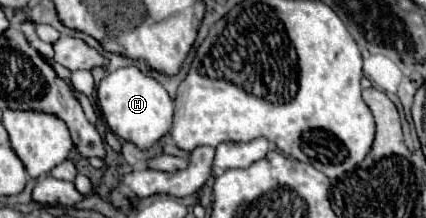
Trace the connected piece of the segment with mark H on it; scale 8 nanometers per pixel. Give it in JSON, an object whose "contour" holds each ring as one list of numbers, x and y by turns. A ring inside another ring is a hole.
{"contour":[[129,65,115,69,103,77,97,87,97,101,101,113,111,127,111,131,125,141,135,143,137,147,151,147,157,143,171,127,173,119,173,99,165,91,165,87,153,77,145,75,139,67]]}

